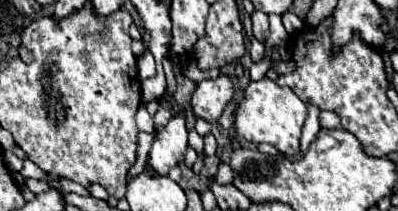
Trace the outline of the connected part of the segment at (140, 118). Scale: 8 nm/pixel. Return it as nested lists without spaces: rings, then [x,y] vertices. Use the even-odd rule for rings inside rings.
[[[141,101],[138,108],[138,114],[136,114],[136,122],[138,122],[138,128],[144,130],[144,132],[152,132],[152,118],[146,110],[146,102]]]

